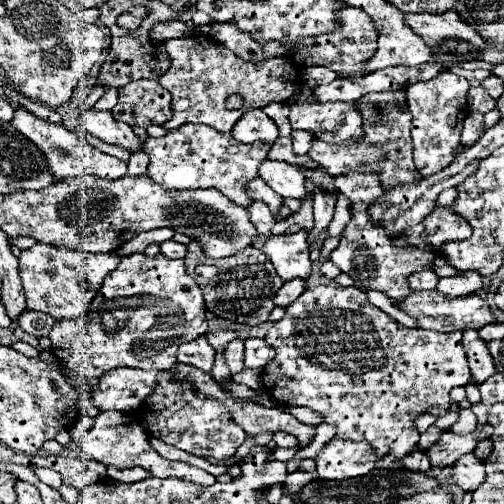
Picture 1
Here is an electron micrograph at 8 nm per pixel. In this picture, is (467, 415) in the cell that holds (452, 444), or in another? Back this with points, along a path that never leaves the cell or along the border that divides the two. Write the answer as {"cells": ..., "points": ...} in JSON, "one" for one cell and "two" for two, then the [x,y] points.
{"cells":"two","points":[[450,430],[459,435],[466,435],[470,432],[473,432],[476,429]]}

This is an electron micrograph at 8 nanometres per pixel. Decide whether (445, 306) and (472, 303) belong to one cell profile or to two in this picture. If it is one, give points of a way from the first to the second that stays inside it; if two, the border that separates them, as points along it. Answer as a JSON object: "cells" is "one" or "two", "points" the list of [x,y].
{"cells":"one","points":[[458,309]]}

